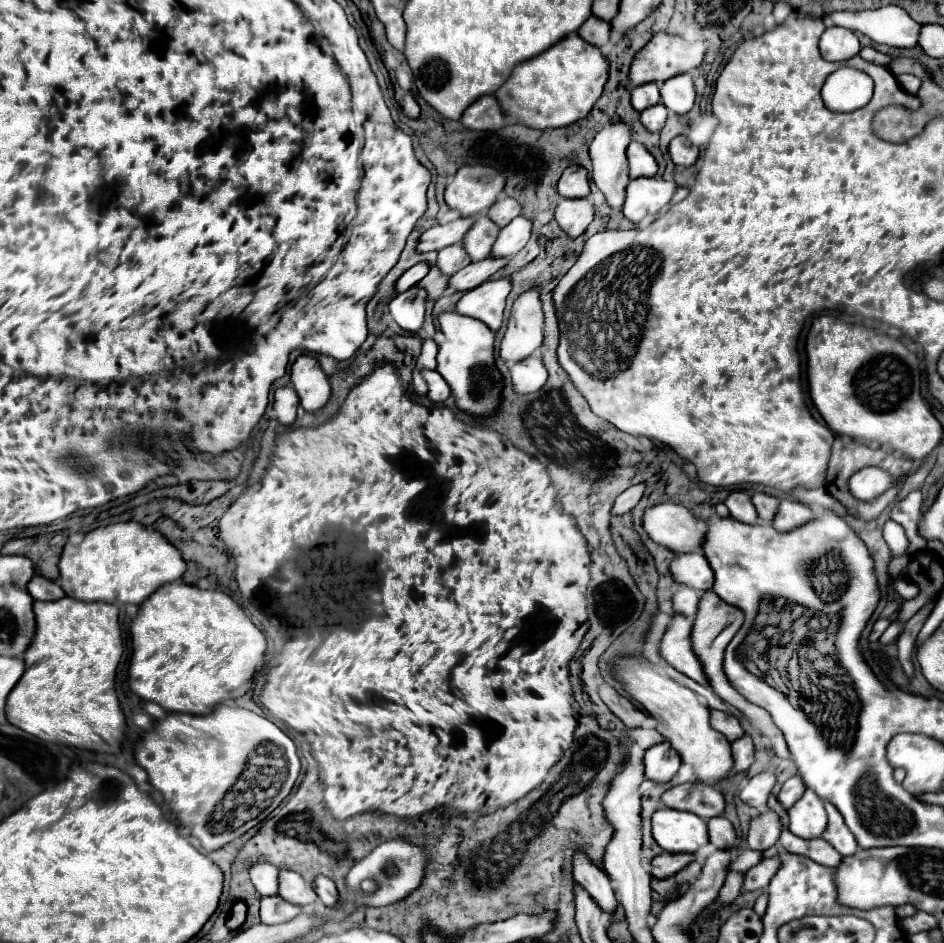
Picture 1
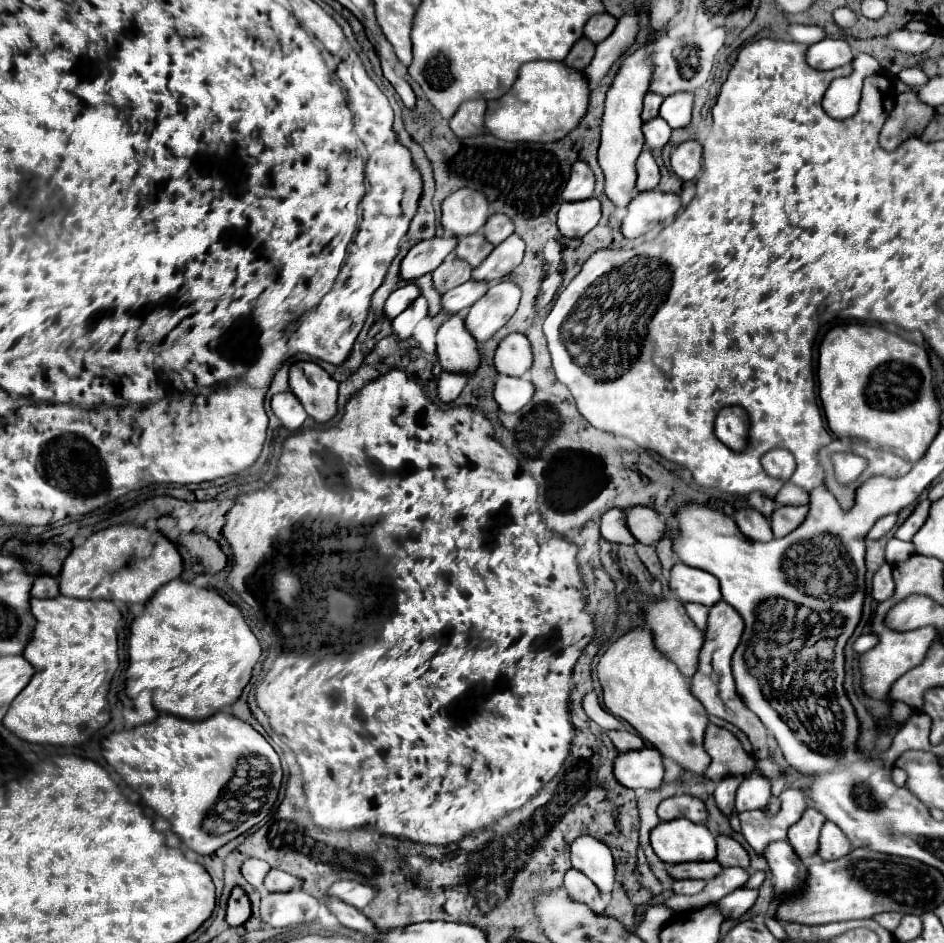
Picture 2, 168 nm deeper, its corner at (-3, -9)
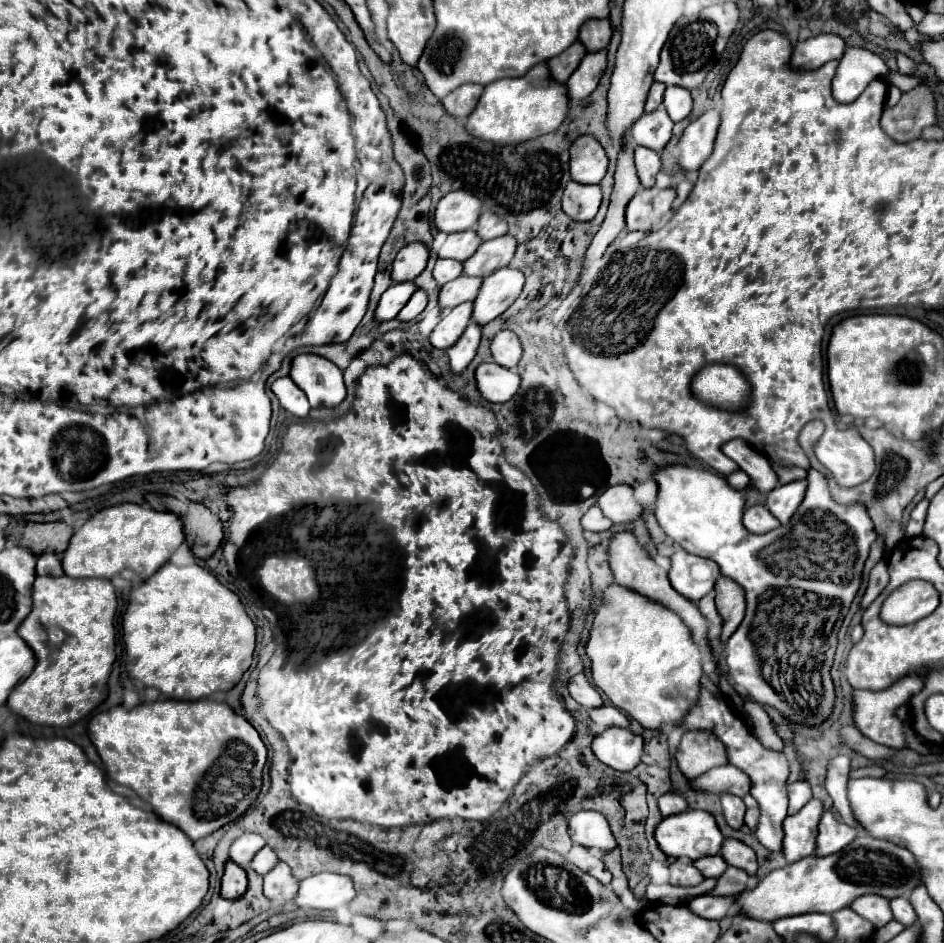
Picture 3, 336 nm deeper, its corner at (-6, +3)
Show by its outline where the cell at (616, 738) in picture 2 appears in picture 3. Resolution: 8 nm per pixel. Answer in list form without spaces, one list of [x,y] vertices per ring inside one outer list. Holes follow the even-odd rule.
[[[602,706],[602,708],[594,708],[590,710],[590,718],[594,720],[594,724],[600,730],[606,730],[610,726],[618,726],[618,728],[628,728],[630,720],[614,706]]]

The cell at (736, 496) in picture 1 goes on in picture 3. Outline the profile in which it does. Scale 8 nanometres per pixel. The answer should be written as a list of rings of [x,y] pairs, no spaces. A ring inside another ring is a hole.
[[[762,504],[758,506],[752,506],[752,508],[746,508],[744,512],[744,526],[754,532],[754,534],[764,534],[764,532],[770,532],[774,528],[780,526],[780,522],[770,514],[770,510]]]

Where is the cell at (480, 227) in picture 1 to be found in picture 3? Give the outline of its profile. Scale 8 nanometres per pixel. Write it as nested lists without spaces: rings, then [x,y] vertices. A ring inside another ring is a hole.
[[[474,230],[452,232],[452,234],[448,234],[446,242],[440,246],[438,256],[440,258],[454,258],[454,260],[464,262],[478,250],[480,244],[482,244],[482,238]]]

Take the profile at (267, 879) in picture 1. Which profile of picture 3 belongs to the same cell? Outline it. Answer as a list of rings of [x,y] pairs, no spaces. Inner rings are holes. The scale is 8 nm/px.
[[[242,834],[242,836],[230,846],[230,858],[232,858],[238,866],[248,868],[250,862],[252,862],[252,858],[256,856],[256,852],[258,852],[260,848],[264,848],[264,846],[266,846],[266,842],[264,842],[262,836],[258,836],[258,834]]]

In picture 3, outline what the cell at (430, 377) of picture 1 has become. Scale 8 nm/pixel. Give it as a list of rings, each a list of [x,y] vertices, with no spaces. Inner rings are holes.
[[[470,322],[470,326],[466,328],[466,332],[462,334],[462,338],[446,350],[448,358],[450,358],[450,370],[454,374],[460,374],[466,370],[466,366],[472,362],[476,348],[480,344],[480,326]]]

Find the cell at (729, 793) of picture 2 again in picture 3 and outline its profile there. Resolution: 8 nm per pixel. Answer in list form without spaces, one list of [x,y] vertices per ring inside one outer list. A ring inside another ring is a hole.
[[[722,792],[722,794],[720,794],[720,800],[722,800],[722,810],[724,810],[726,822],[728,822],[732,828],[740,828],[740,826],[744,824],[744,812],[746,812],[746,806],[744,806],[742,798],[738,798],[738,796],[734,796],[734,794]]]

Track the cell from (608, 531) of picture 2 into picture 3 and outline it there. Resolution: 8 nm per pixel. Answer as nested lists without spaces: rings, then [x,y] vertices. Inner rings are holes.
[[[592,506],[592,508],[584,514],[584,518],[582,518],[584,530],[592,530],[592,532],[604,532],[604,530],[610,530],[612,524],[614,524],[614,522],[610,522],[610,520],[602,514],[602,510],[600,510],[598,506]]]

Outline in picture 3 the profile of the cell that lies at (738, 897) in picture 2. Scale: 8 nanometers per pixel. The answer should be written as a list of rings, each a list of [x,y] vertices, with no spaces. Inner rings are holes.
[[[698,896],[692,898],[690,902],[690,910],[694,910],[696,914],[702,914],[702,918],[714,918],[714,920],[722,920],[730,908],[736,904],[736,896]]]

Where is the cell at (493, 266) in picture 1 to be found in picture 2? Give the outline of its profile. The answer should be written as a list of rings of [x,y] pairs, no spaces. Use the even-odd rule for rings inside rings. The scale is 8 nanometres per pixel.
[[[469,280],[463,286],[457,286],[449,292],[443,294],[441,298],[441,308],[447,314],[457,314],[463,308],[469,308],[479,296],[483,296],[487,292],[489,284],[487,282],[477,282],[477,280]]]

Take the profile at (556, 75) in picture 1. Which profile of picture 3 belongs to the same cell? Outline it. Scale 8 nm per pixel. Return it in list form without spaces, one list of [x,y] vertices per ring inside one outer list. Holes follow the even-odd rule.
[[[542,62],[530,68],[520,78],[502,78],[498,82],[488,84],[484,88],[484,94],[480,96],[478,106],[468,116],[466,128],[470,128],[470,134],[486,138],[488,142],[500,146],[518,144],[558,130],[568,110],[570,110],[570,100],[566,84],[550,78],[550,68],[546,66],[546,62]]]

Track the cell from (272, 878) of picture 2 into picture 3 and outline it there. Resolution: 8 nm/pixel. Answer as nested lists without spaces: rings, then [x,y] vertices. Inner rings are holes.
[[[264,846],[256,856],[254,856],[254,862],[250,864],[260,876],[268,874],[268,870],[272,870],[272,866],[276,866],[280,860],[278,856],[274,854],[274,850],[270,850],[270,846]]]

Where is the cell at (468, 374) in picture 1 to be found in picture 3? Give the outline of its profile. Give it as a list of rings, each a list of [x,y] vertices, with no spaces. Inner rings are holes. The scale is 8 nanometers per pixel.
[[[464,302],[456,306],[448,316],[444,316],[440,324],[434,328],[434,332],[430,334],[432,346],[440,350],[454,346],[460,340],[460,336],[464,334],[470,322],[470,314],[472,314],[472,302]]]

